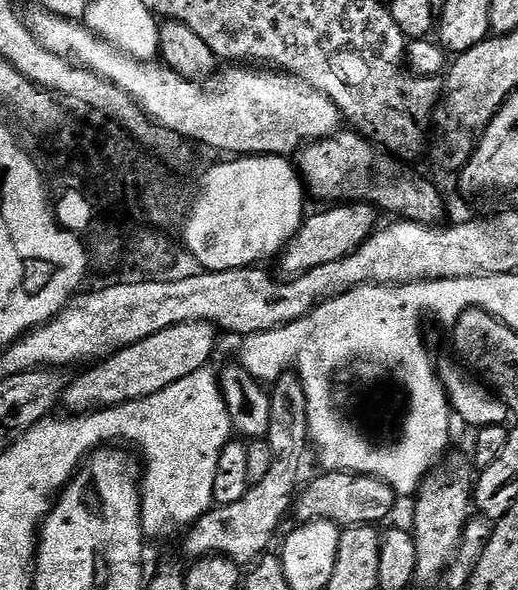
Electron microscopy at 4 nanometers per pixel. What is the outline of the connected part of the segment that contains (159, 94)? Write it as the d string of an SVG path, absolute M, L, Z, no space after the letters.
M58 18L57 22L57 36L51 40L51 46L53 48L53 52L56 55L64 55L65 58L73 60L74 63L89 68L90 71L94 71L96 75L101 75L104 79L111 81L116 87L119 89L123 89L123 93L127 93L127 97L131 97L141 108L142 111L145 112L146 115L149 116L150 119L153 120L154 123L157 123L160 127L165 127L169 131L173 131L176 135L181 136L182 139L186 141L192 141L194 144L202 143L205 147L210 147L213 151L229 151L230 156L240 157L242 155L283 155L286 157L292 156L293 154L300 152L301 148L305 146L307 143L313 143L317 139L326 139L328 135L336 134L338 129L342 126L343 116L338 109L338 107L327 98L323 93L319 93L313 86L309 83L303 82L301 79L294 79L292 77L288 77L283 73L269 73L273 75L267 75L266 70L257 69L261 71L247 71L246 66L243 65L233 65L230 71L222 70L220 74L216 76L212 81L206 82L202 85L200 82L194 81L192 79L188 79L187 77L183 77L178 71L173 71L169 67L166 67L164 62L161 61L146 61L143 59L136 59L135 57L131 57L130 55L124 55L119 49L115 49L112 47L110 43L105 43L101 40L101 38L93 31L90 31L88 27L82 25L80 22L74 21L72 19L62 19Z

